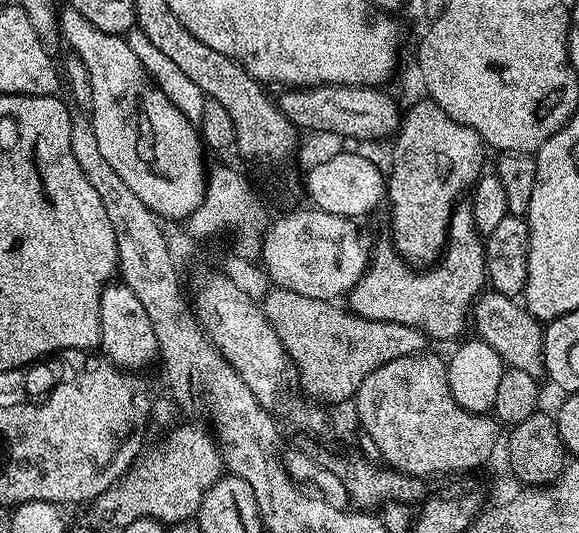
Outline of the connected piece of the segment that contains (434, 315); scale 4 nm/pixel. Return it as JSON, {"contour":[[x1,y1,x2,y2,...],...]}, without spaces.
{"contour":[[460,200,450,213,450,231,446,237,446,248,442,252,442,257,433,266,412,268,410,263,404,261,396,252,393,242,378,242,369,251,364,276,350,289,348,306,360,318,408,324,408,328,416,328,421,334,425,334,427,339,434,341,435,338,438,342,450,342,453,338,461,339,461,334,468,330,468,315,471,313,472,303,487,286,486,244,483,235,478,233,478,225,474,223,473,205,469,201]]}

